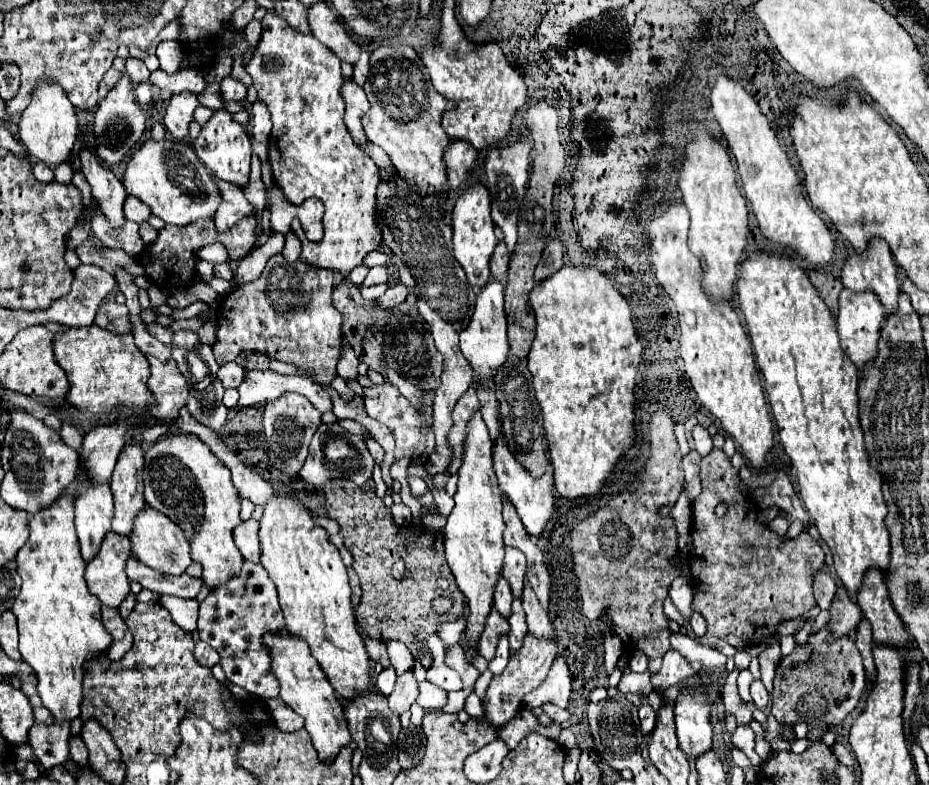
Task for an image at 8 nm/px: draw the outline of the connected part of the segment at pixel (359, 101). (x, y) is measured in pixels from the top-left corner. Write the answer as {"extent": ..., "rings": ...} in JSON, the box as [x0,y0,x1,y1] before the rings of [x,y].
{"extent":[343,81,371,147],"rings":[[[345,81],[343,97],[345,97],[345,103],[347,103],[347,107],[345,107],[345,125],[347,125],[353,141],[359,147],[363,147],[367,143],[367,137],[363,133],[361,117],[371,107],[369,101],[367,101],[367,95],[365,95],[365,91],[355,81]]]}

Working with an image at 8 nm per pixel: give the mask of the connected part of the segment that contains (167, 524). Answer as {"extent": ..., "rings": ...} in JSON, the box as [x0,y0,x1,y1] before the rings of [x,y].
{"extent":[129,507,191,575],"rings":[[[151,507],[143,509],[137,515],[135,527],[133,527],[133,533],[129,539],[131,539],[131,555],[137,557],[141,563],[145,563],[151,569],[157,569],[167,575],[183,575],[185,569],[191,565],[189,543],[187,543],[183,531],[171,519],[167,519],[163,513],[157,513]]]}

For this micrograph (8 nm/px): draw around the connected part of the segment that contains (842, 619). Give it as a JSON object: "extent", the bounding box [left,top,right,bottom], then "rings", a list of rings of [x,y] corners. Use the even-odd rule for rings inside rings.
{"extent":[827,587,863,637],"rings":[[[843,587],[837,589],[837,595],[833,599],[829,613],[831,613],[831,619],[827,627],[831,629],[833,637],[847,637],[855,633],[855,625],[859,625],[859,621],[863,619],[859,605],[847,595]]]}

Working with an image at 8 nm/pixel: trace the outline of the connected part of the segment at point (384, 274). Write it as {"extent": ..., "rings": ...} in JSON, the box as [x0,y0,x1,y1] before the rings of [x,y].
{"extent":[363,267,391,287],"rings":[[[373,267],[369,269],[369,275],[363,281],[363,287],[371,287],[371,285],[381,285],[381,283],[389,283],[391,275],[387,267]]]}

